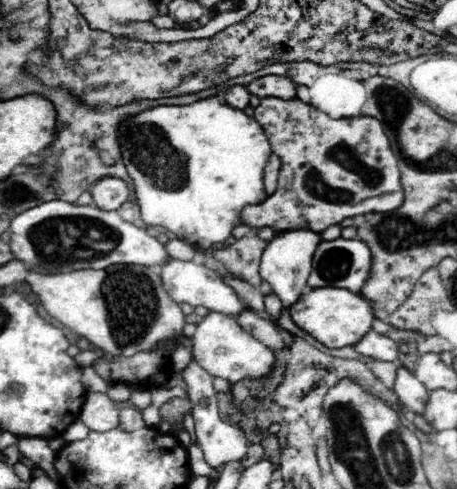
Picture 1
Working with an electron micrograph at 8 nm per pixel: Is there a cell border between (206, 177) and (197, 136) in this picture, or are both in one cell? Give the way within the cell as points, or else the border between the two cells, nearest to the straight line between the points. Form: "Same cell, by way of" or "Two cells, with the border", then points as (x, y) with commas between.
Same cell, by way of (208, 169), (198, 150)

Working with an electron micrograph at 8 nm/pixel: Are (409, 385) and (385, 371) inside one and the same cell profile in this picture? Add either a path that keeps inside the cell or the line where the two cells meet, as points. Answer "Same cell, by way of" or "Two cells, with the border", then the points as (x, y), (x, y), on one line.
Two cells, with the border (391, 391), (394, 388), (394, 381), (396, 380), (398, 369), (402, 368), (404, 365)

